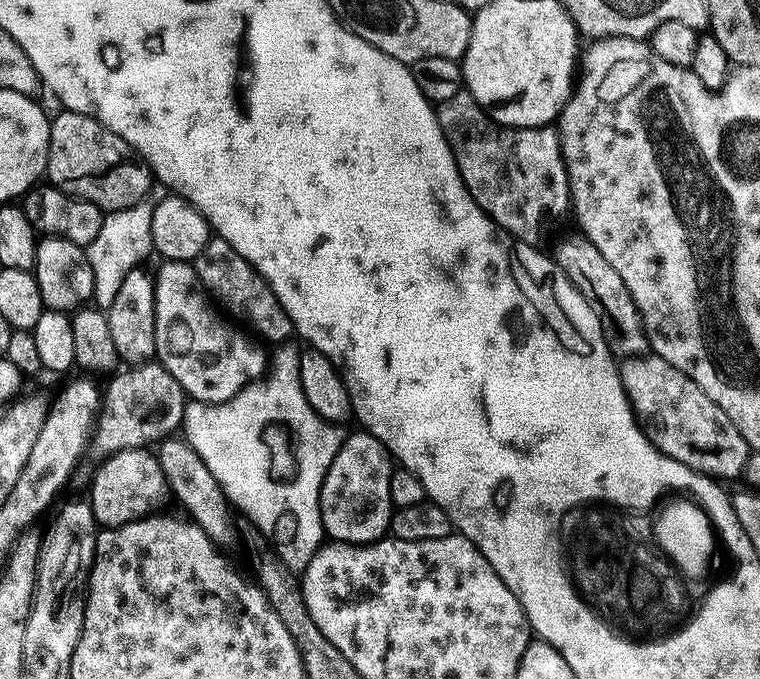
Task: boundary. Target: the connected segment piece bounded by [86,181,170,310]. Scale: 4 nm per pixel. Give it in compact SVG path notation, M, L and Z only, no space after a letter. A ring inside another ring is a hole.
M155 181L142 202L135 203L126 211L114 211L105 215L97 237L86 248L90 268L94 272L92 300L98 308L106 310L113 304L114 297L122 286L122 278L130 269L137 267L143 261L142 258L151 254L153 247L150 227L153 222L154 208L169 194L170 190L163 183Z

